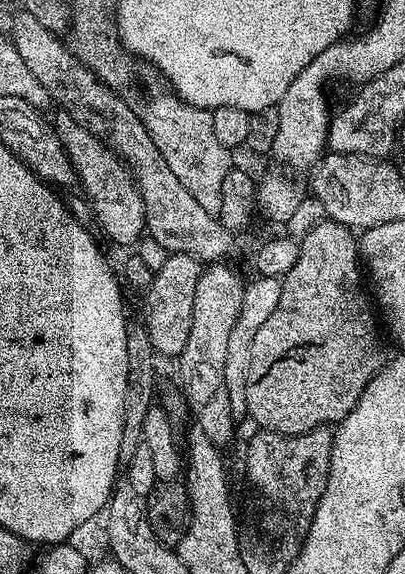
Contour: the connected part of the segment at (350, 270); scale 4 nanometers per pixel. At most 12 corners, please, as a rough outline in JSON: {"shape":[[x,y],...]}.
{"shape":[[355,231],[298,242],[253,327],[262,430],[343,422],[381,372]]}

